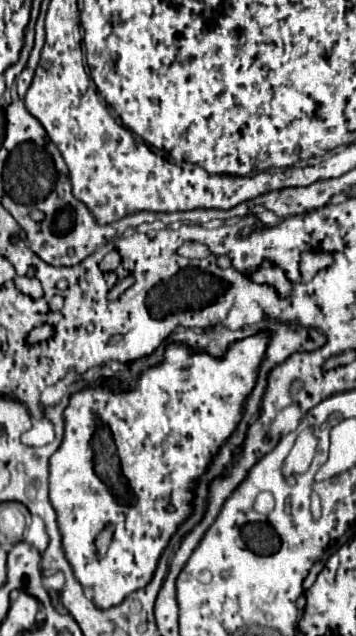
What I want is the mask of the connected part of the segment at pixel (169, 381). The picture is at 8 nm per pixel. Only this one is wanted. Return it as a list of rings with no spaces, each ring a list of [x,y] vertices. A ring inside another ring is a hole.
[[[260,333],[256,337],[248,337],[244,341],[236,341],[224,359],[214,359],[206,353],[190,353],[190,349],[186,345],[168,345],[166,347],[166,355],[164,355],[164,363],[158,365],[158,367],[152,367],[148,369],[140,381],[138,381],[138,387],[134,391],[128,391],[128,393],[120,393],[120,395],[110,395],[108,389],[104,387],[88,387],[80,393],[74,393],[70,397],[70,405],[68,409],[64,411],[64,417],[66,417],[66,433],[64,433],[64,441],[60,445],[60,449],[50,457],[50,501],[52,501],[52,507],[56,509],[56,515],[58,515],[58,525],[60,525],[60,533],[62,533],[62,545],[66,549],[66,557],[74,569],[74,575],[78,577],[78,581],[84,585],[84,587],[92,587],[94,589],[94,603],[100,607],[100,609],[108,609],[112,605],[118,605],[126,595],[130,595],[132,591],[144,587],[150,577],[154,575],[154,569],[156,569],[156,563],[160,559],[160,553],[164,551],[164,547],[168,545],[170,537],[174,535],[176,527],[190,515],[190,501],[192,501],[192,493],[190,489],[194,487],[196,479],[206,471],[208,463],[210,463],[210,457],[220,449],[220,445],[230,437],[230,433],[236,429],[240,417],[242,417],[242,405],[244,405],[244,399],[248,397],[248,393],[252,391],[254,387],[254,381],[256,381],[256,373],[258,373],[258,367],[260,367],[260,361],[264,357],[264,351],[266,351],[266,345],[268,345],[268,335],[266,333]],[[106,425],[112,433],[114,443],[116,445],[117,453],[121,463],[122,477],[126,479],[126,485],[132,489],[136,501],[132,505],[126,505],[118,499],[118,495],[110,489],[108,483],[104,483],[98,475],[96,475],[96,469],[94,469],[94,449],[92,449],[92,435],[98,431],[98,427]]]

